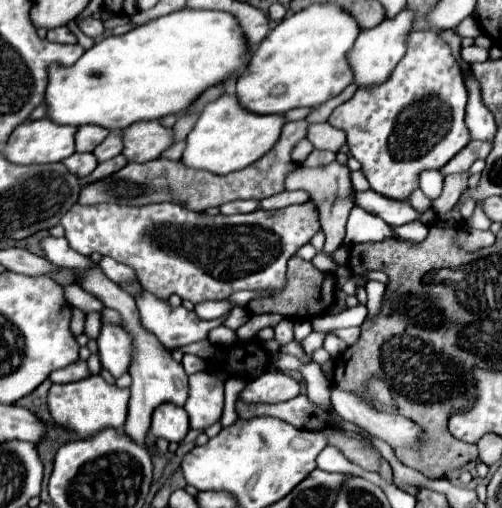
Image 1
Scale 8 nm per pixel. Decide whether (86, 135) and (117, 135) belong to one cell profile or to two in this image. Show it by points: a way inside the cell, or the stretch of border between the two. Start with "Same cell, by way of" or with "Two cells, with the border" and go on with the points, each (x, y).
Two cells, with the border (93, 153), (95, 151), (95, 148), (99, 144), (101, 144), (101, 142), (103, 142), (105, 138), (107, 138), (107, 136), (110, 134), (110, 131)

